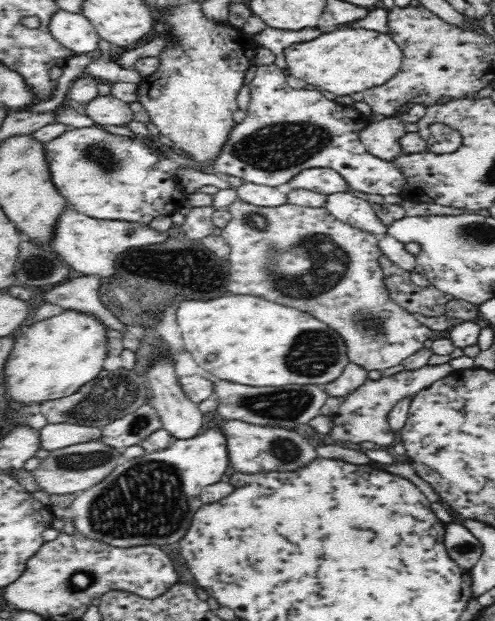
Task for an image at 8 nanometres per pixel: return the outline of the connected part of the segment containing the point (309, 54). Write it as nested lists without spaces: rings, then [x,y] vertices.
[[[344,28],[310,42],[291,44],[284,49],[284,56],[292,76],[320,86],[319,90],[333,97],[348,96],[388,82],[400,70],[403,52],[387,32]]]

